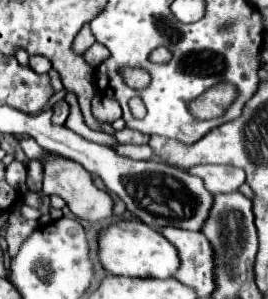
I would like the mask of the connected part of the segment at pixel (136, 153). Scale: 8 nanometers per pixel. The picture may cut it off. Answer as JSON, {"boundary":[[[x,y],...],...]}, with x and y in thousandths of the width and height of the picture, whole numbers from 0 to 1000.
{"boundary":[[[429,485],[422,505],[481,532],[563,532],[571,525],[571,505],[556,505],[556,485]]]}

